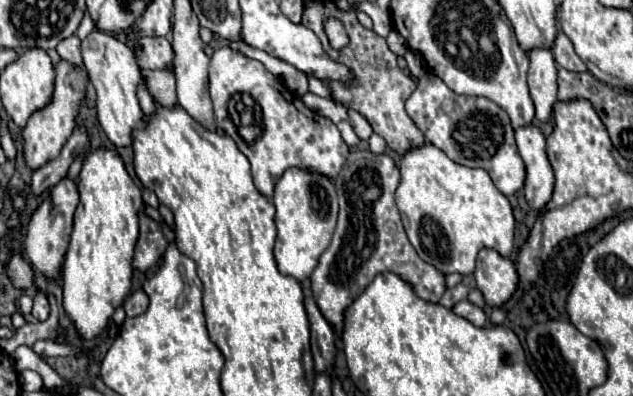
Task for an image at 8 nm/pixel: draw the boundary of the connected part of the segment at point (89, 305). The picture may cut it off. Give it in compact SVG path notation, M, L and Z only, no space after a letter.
M93 149L85 155L77 177L79 205L73 219L73 233L63 263L63 307L85 339L105 331L109 319L131 289L131 259L139 237L139 211L143 209L141 189L129 177L121 155L115 149Z

